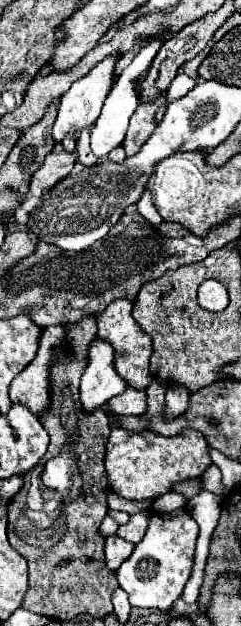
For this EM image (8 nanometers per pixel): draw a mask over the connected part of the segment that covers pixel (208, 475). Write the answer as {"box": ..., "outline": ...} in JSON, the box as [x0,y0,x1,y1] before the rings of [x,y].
{"box":[202,465,224,495],"outline":[[[210,465],[208,471],[202,477],[202,487],[214,495],[224,495],[224,485],[222,485],[222,473],[216,465]]]}

